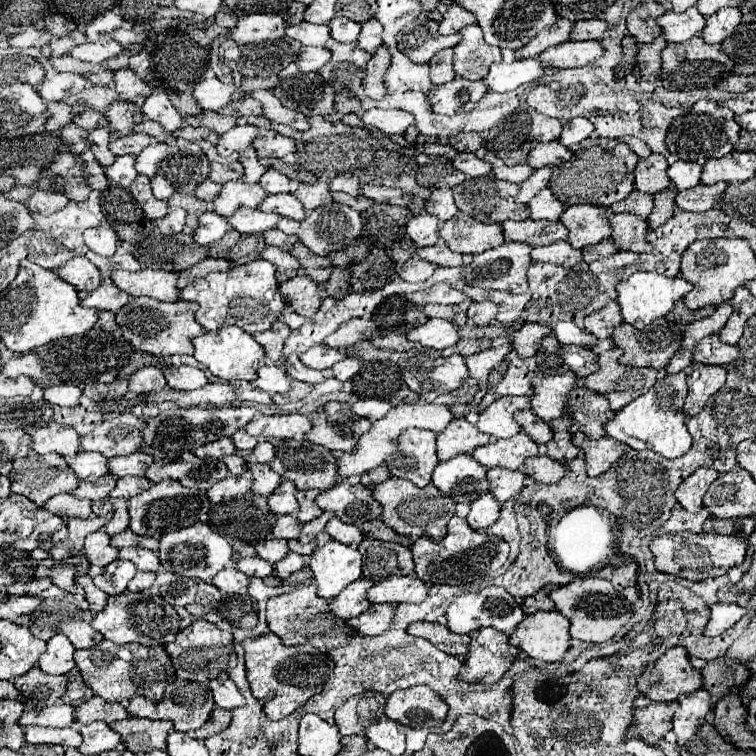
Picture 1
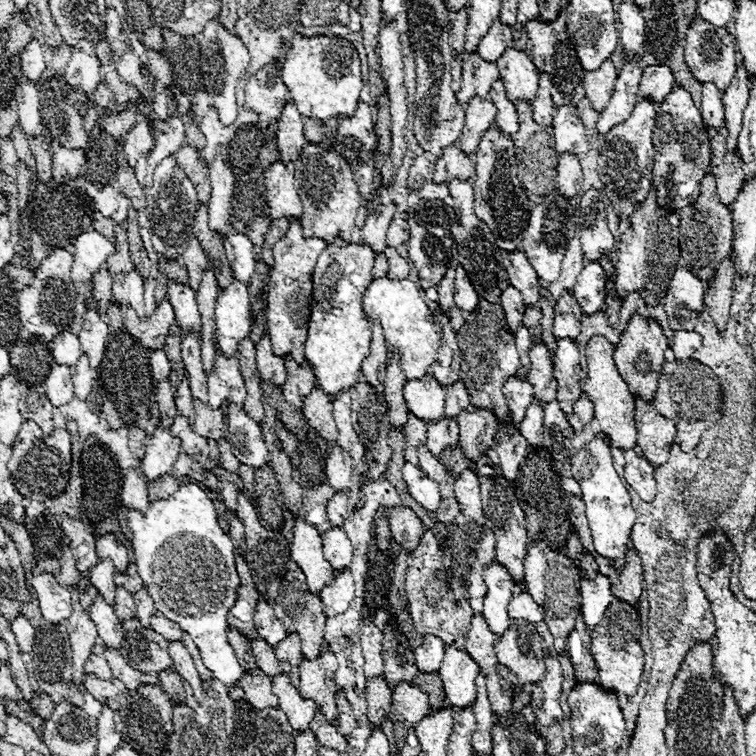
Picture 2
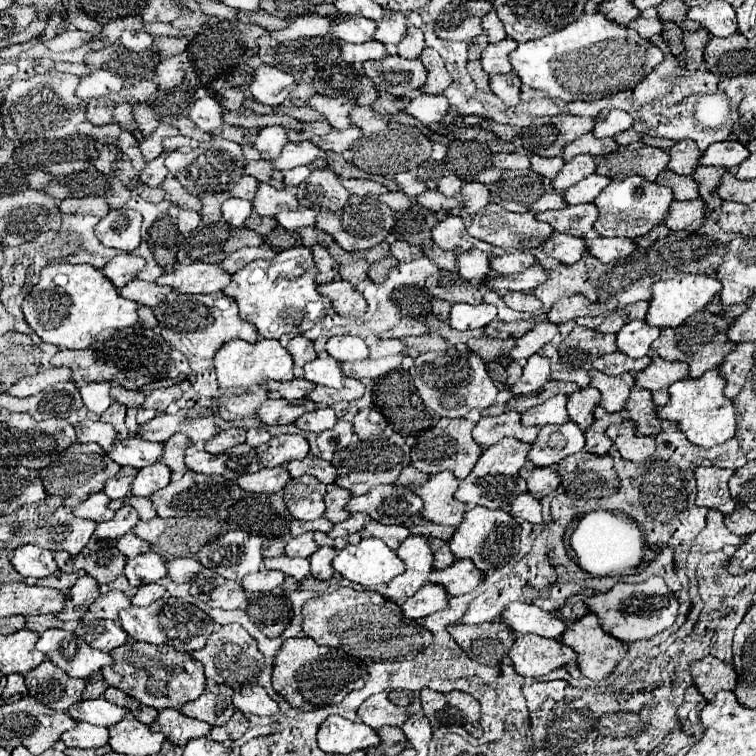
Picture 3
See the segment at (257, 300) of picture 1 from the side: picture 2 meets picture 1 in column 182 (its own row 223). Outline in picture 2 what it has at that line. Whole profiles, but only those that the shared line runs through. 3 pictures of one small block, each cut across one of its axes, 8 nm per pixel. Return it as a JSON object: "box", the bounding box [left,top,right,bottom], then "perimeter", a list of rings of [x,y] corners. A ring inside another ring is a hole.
{"box":[266,218,326,362],"perimeter":[[[296,218],[290,220],[288,232],[274,246],[274,266],[270,268],[270,282],[266,290],[266,326],[274,352],[278,356],[294,356],[294,360],[304,362],[304,340],[308,334],[308,318],[312,304],[312,272],[320,252],[326,248],[322,238],[304,238],[302,226]]]}

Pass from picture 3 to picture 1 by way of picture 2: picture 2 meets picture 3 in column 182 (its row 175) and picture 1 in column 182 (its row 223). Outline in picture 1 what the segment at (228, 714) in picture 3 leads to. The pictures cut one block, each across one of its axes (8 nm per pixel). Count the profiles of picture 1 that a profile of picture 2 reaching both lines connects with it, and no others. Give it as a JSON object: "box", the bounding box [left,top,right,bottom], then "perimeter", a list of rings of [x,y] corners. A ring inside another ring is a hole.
{"box":[126,678,214,732],"perimeter":[[[176,678],[168,688],[166,694],[160,702],[152,704],[148,698],[132,698],[126,704],[126,710],[130,716],[136,718],[150,718],[150,720],[172,720],[174,722],[174,730],[178,732],[194,732],[198,730],[202,724],[206,724],[206,720],[210,718],[210,712],[214,710],[214,696],[210,694],[210,686],[202,684],[202,682],[190,682],[184,678]]]}

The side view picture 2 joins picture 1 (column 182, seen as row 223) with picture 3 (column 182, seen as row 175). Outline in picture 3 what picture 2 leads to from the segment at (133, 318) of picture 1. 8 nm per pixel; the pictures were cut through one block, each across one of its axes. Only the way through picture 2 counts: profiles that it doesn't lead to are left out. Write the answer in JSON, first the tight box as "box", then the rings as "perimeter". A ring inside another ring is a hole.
{"box":[154,292,260,372],"perimeter":[[[178,292],[176,298],[166,300],[162,306],[154,310],[160,322],[160,334],[180,350],[194,372],[204,372],[214,366],[214,354],[226,344],[228,340],[240,338],[246,342],[258,342],[260,332],[246,320],[238,316],[238,304],[234,298],[218,292],[218,294],[182,294]]]}

